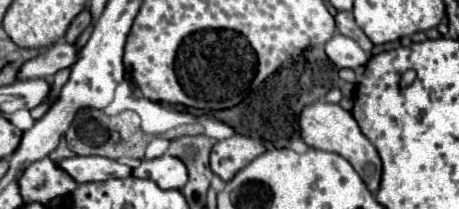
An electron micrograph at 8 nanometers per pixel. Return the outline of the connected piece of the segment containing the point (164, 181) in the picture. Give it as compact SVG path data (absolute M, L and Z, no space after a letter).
M165 154L161 158L153 158L153 160L141 160L131 176L137 176L137 178L149 178L153 182L157 182L159 188L163 190L169 190L169 188L175 188L175 190L181 190L187 182L187 168L183 166L183 162L171 154Z

